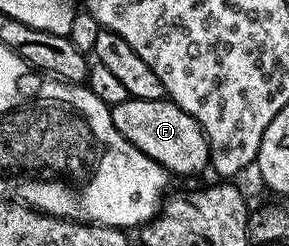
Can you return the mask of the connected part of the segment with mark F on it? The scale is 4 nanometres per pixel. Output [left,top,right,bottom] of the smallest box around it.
[110,96,210,177]

